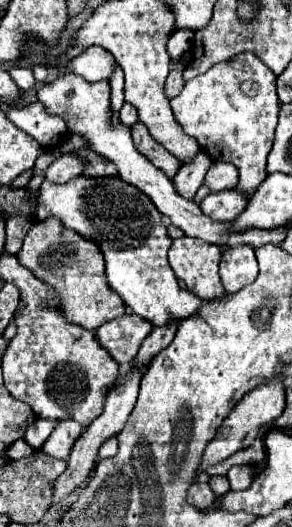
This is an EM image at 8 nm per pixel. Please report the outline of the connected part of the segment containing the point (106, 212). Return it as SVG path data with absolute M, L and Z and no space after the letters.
M79 176L61 186L45 180L33 218L41 220L49 214L57 216L63 226L97 242L105 254L109 284L133 314L145 318L153 326L167 326L175 320L181 322L199 314L205 300L179 288L167 262L167 250L173 240L167 236L167 228L155 204L143 192L135 190L135 186L121 178Z

